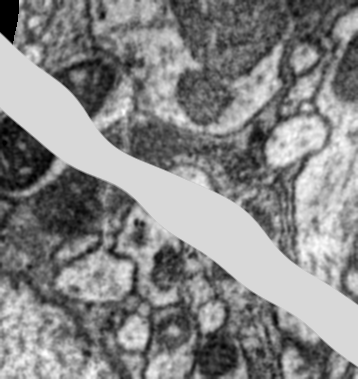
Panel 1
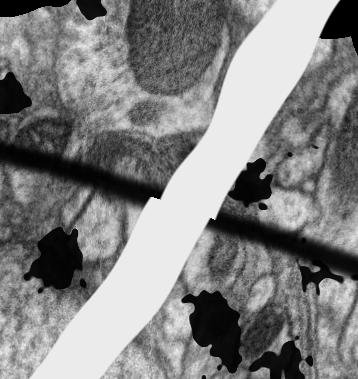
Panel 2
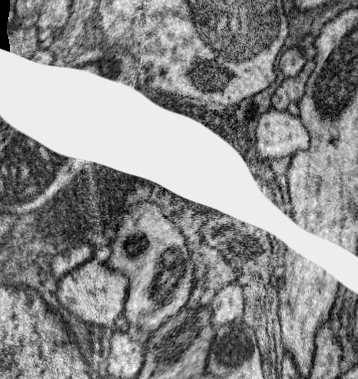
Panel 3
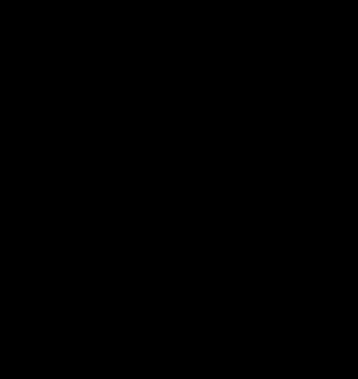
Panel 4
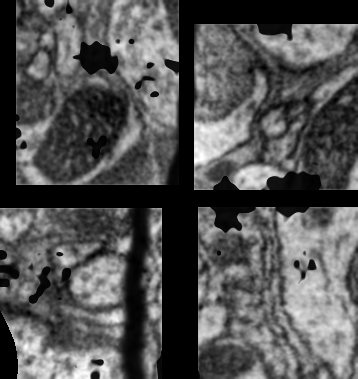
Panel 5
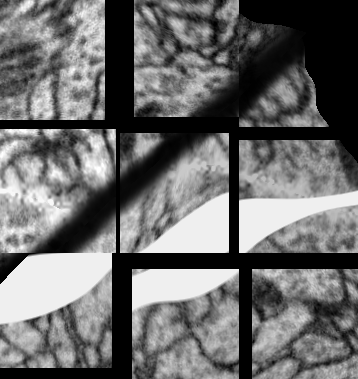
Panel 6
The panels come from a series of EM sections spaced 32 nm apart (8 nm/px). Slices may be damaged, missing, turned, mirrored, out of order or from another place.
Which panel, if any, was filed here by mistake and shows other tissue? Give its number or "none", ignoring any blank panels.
6

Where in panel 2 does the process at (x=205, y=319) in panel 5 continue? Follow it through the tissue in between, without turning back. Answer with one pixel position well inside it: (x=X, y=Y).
(x=263, y=291)

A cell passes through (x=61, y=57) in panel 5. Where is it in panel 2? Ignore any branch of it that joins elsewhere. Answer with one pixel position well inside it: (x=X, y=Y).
(x=17, y=50)

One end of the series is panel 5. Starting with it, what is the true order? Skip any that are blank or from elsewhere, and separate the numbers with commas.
5, 2, 3, 1

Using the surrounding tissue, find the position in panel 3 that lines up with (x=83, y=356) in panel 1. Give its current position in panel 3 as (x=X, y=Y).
(x=85, y=376)

